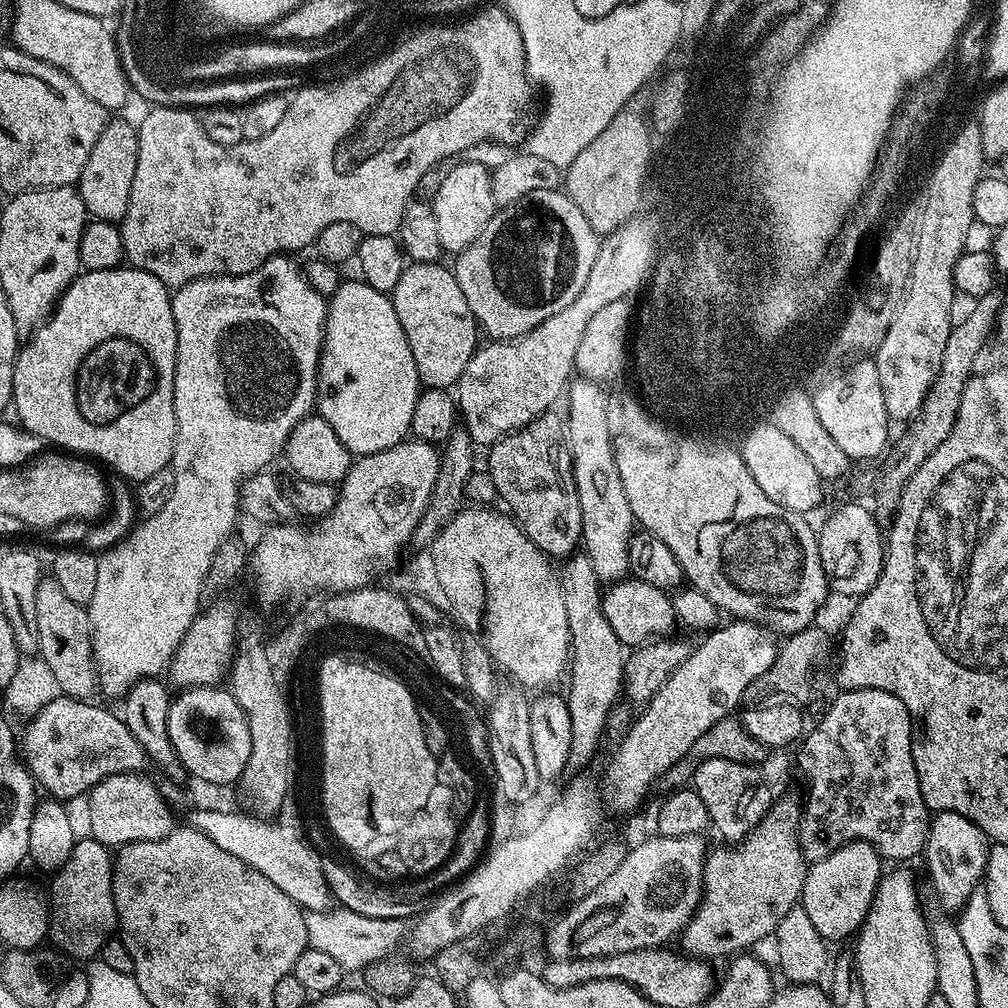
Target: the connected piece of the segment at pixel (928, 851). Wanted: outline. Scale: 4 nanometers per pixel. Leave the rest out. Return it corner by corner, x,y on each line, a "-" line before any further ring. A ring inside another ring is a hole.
938,812
931,817
922,860
928,863
932,884
936,887
937,894
940,895
939,907
945,912
959,913
970,894
981,887
989,847
988,835
974,822
970,822
970,818
953,812

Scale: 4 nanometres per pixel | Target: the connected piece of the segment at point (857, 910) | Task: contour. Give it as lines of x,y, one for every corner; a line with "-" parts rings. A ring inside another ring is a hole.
855,840
834,850
826,858
811,861
806,882
802,886
799,905
804,908
811,925
827,942
853,937
872,905
882,875
882,857
873,844

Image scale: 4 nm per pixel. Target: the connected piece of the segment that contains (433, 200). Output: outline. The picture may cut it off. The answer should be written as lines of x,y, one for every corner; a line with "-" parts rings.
467,158
453,163
450,174
446,174
442,186
438,186
438,194
430,197
430,205
441,249
445,253
460,253
463,248
470,246
470,242
474,242
474,238
478,238
486,222
490,222
493,212
497,211
491,171

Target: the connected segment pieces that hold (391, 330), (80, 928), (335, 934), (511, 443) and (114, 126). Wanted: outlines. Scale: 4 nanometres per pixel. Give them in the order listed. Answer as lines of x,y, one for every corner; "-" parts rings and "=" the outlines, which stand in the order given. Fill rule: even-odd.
359,278
341,283
328,300
315,411
334,426
342,446
359,458
390,450
411,433
414,402
421,391
414,354
410,354
406,330
394,314
389,293
374,290
=
77,839
74,850
70,850
70,858
55,873
56,881
50,888
50,936
56,939
55,947
69,957
88,956
92,958
99,953
100,947
113,939
117,931
116,907
114,906
114,890
112,889
113,853
106,845
96,840
=
333,906
327,912
309,912
305,915
308,946
314,950
326,950
345,970
363,970
368,964
391,957
395,948
405,943
406,924
397,917
364,917
341,906
=
552,415
534,418
517,432
497,440
487,449
486,470
505,504
503,507
528,535
528,540
549,558
567,558
581,543
582,506
578,506
576,483
562,451
562,420
=
109,119
102,134
98,134
98,142
94,142
94,150
90,150
86,158
86,166
82,166
78,191
85,213
93,220
116,224
127,217
130,186
134,186
134,166
138,166
136,130
135,123
127,124
124,120

